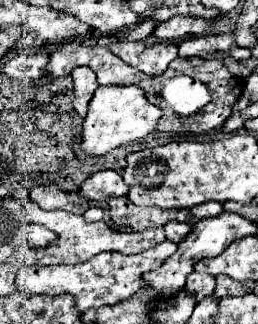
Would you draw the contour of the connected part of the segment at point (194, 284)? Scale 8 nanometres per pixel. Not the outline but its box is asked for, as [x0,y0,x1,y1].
[185,273,215,301]

